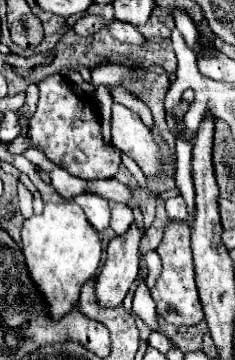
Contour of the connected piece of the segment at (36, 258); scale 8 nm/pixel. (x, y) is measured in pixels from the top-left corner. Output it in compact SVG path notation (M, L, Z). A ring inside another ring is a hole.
M48 202L44 204L42 214L34 214L24 220L22 226L22 242L24 242L24 256L28 270L32 272L32 280L44 292L52 316L64 316L72 304L78 302L80 288L96 276L102 248L100 238L94 226L86 220L82 208L72 202Z

